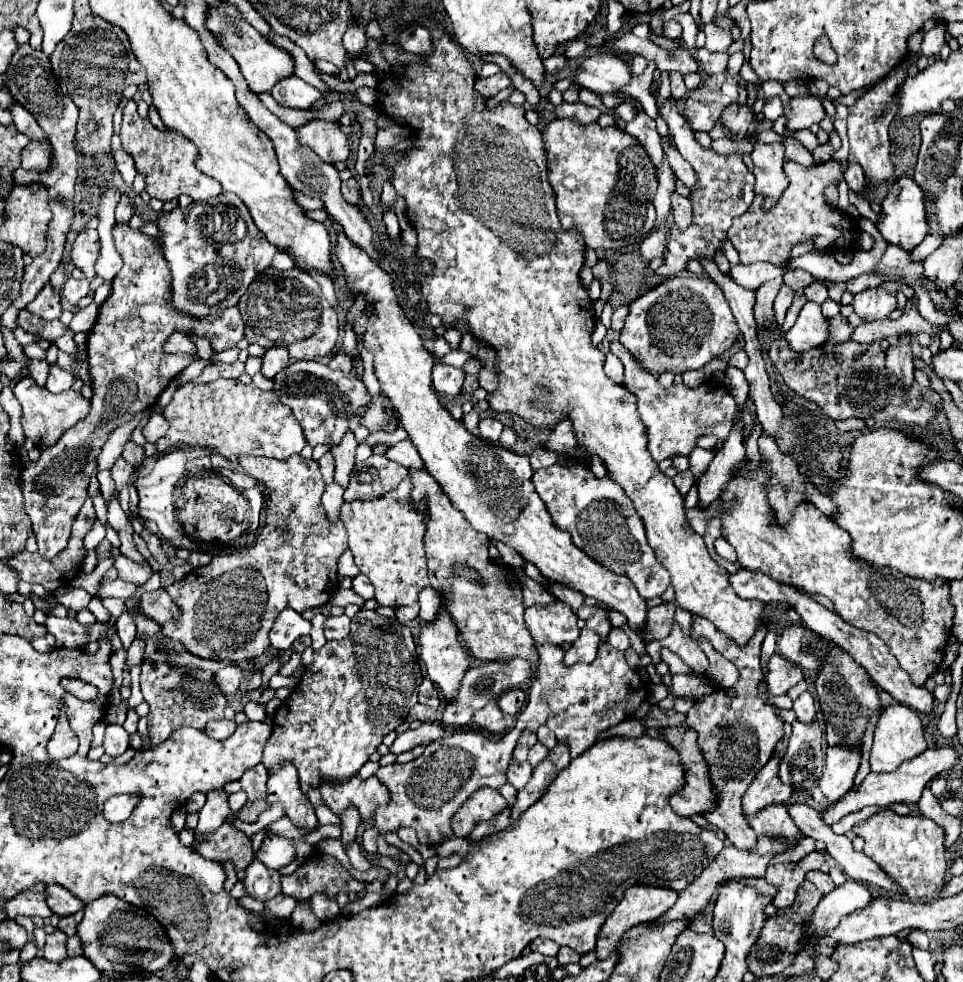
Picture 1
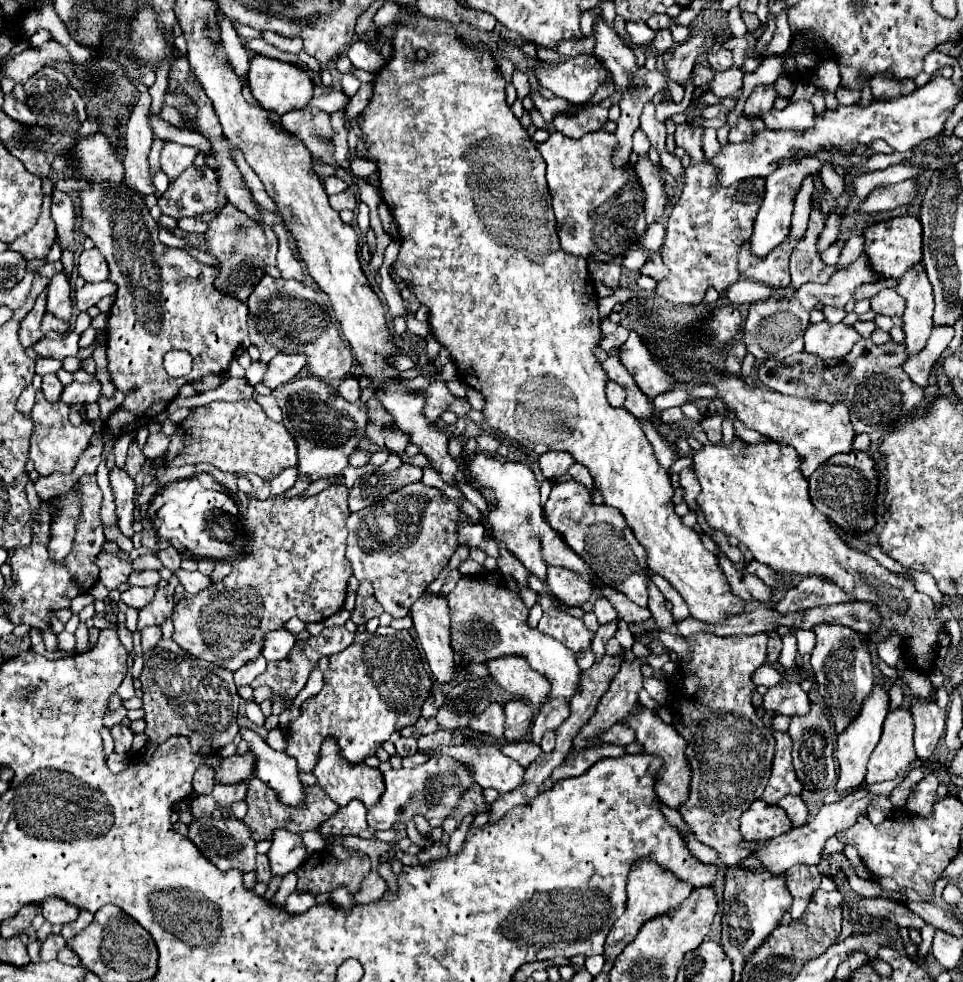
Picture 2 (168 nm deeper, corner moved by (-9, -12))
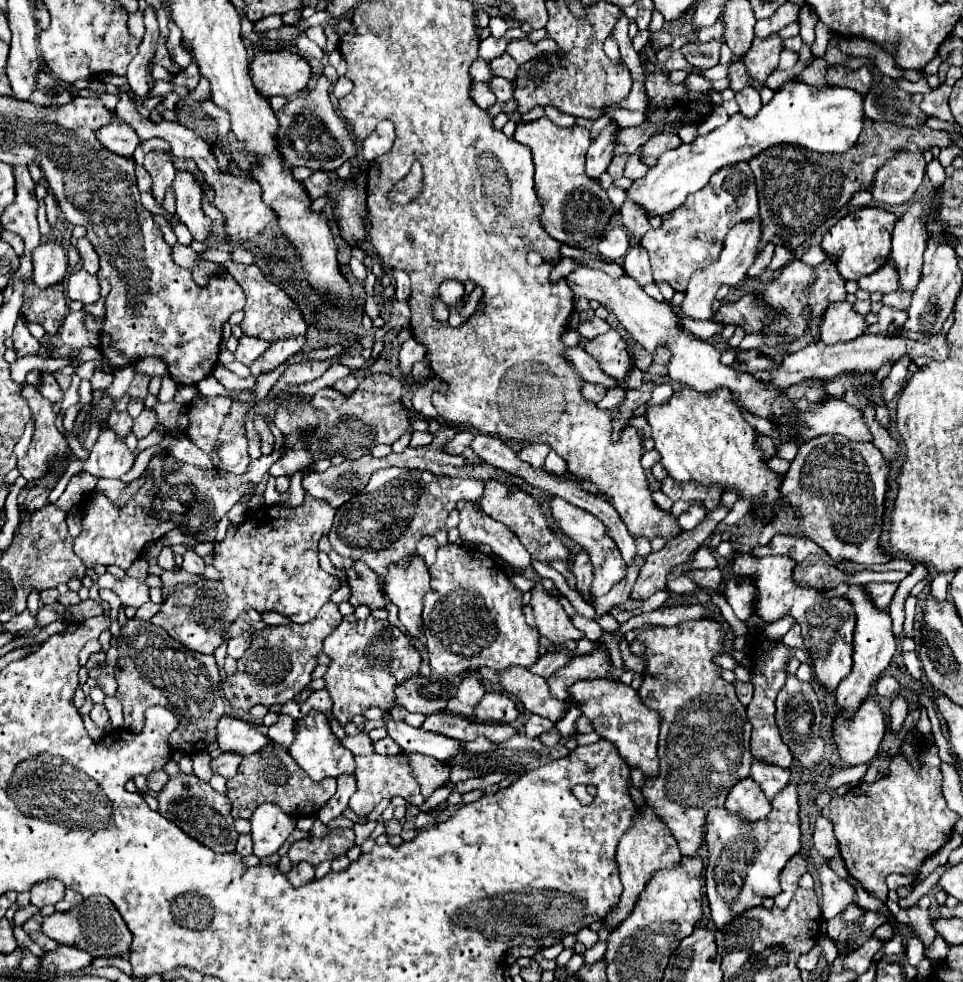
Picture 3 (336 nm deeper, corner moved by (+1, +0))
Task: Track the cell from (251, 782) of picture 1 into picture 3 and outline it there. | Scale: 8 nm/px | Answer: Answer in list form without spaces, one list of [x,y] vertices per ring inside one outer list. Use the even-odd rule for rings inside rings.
[[[271,742],[269,748],[263,748],[253,756],[245,756],[239,766],[239,772],[227,780],[227,796],[233,806],[231,808],[233,818],[249,818],[253,810],[263,802],[275,802],[277,806],[281,806],[285,814],[315,816],[319,808],[323,808],[333,794],[335,794],[335,780],[313,782],[289,756],[285,746],[277,742]]]

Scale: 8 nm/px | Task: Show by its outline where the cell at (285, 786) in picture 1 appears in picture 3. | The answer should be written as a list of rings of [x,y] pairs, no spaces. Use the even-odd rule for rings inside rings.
[[[223,716],[217,724],[217,744],[221,750],[241,752],[247,756],[265,748],[269,744],[269,738],[249,722]]]

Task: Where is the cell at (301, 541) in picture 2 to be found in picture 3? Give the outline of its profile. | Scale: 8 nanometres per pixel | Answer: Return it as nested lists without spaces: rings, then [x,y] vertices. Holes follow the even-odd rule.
[[[309,494],[299,508],[263,506],[249,512],[243,524],[231,526],[225,540],[215,544],[215,568],[223,574],[223,580],[197,582],[169,594],[151,622],[165,628],[169,636],[193,652],[201,654],[213,654],[225,638],[225,626],[249,608],[259,612],[279,612],[295,624],[309,622],[341,586],[339,578],[323,572],[317,560],[317,542],[333,526],[333,516],[333,506]]]

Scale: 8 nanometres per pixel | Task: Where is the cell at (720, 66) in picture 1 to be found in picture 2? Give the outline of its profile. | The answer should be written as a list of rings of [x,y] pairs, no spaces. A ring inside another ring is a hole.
[[[721,48],[717,54],[709,54],[709,66],[715,70],[715,72],[725,72],[733,66],[733,54],[731,50],[725,50]]]

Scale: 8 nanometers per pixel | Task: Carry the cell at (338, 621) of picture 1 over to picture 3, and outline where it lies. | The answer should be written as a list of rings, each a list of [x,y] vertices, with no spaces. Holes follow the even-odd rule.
[[[329,602],[307,624],[281,624],[259,630],[251,646],[237,660],[237,672],[221,678],[221,690],[229,704],[237,710],[249,710],[255,704],[281,706],[293,700],[311,682],[311,672],[317,666],[317,656],[321,654],[323,640],[337,628],[341,618],[343,616],[337,610],[337,604]]]

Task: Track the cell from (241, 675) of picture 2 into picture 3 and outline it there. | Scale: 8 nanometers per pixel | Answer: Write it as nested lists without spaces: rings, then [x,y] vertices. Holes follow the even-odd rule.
[[[245,634],[245,636],[235,636],[235,638],[229,638],[229,650],[227,654],[235,660],[239,660],[239,656],[243,656],[243,652],[249,648],[251,644],[251,636]]]

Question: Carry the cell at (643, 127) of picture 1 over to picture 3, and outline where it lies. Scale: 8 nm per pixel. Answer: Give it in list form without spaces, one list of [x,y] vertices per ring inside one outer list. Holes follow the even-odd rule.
[[[629,200],[621,208],[621,216],[623,216],[623,226],[629,232],[629,236],[631,236],[633,242],[641,240],[641,236],[651,230],[647,214],[637,204],[633,204]]]

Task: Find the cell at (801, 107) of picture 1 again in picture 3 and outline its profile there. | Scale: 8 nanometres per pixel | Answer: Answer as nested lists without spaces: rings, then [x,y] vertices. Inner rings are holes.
[[[743,88],[741,92],[735,94],[735,100],[739,104],[739,112],[745,116],[745,118],[753,118],[759,110],[761,110],[761,98],[759,98],[759,92],[755,88]]]

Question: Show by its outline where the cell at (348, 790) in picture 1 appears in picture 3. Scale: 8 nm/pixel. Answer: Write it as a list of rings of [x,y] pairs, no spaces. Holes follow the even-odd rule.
[[[311,710],[307,716],[297,720],[297,736],[295,736],[293,744],[289,746],[289,754],[307,772],[307,776],[313,782],[319,782],[327,776],[337,778],[341,774],[355,774],[353,754],[341,746],[341,742],[337,740],[337,736],[331,732],[331,728],[327,724],[327,718],[317,710]]]

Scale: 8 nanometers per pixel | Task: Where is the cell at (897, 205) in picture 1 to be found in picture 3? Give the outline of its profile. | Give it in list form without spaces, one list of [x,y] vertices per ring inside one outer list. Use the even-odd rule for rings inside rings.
[[[861,208],[857,212],[847,214],[841,218],[825,236],[821,242],[821,248],[837,264],[837,272],[845,280],[859,280],[861,276],[873,274],[879,270],[887,258],[889,258],[889,248],[891,248],[891,234],[893,226],[897,222],[897,216],[883,208]]]

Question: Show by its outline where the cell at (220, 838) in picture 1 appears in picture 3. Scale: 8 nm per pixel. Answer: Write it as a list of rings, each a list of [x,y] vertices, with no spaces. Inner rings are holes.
[[[177,774],[171,776],[163,790],[157,794],[159,812],[189,836],[211,848],[213,852],[235,852],[237,844],[237,830],[233,826],[231,816],[231,802],[225,794],[215,792],[207,782],[199,780],[195,774]]]

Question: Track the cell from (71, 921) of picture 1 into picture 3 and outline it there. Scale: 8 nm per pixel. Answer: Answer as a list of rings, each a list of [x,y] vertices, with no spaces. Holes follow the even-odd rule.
[[[69,888],[67,894],[65,894],[65,898],[55,904],[55,910],[57,912],[66,912],[80,905],[81,902],[83,902],[83,896],[81,896],[79,892],[73,892],[73,890]]]

